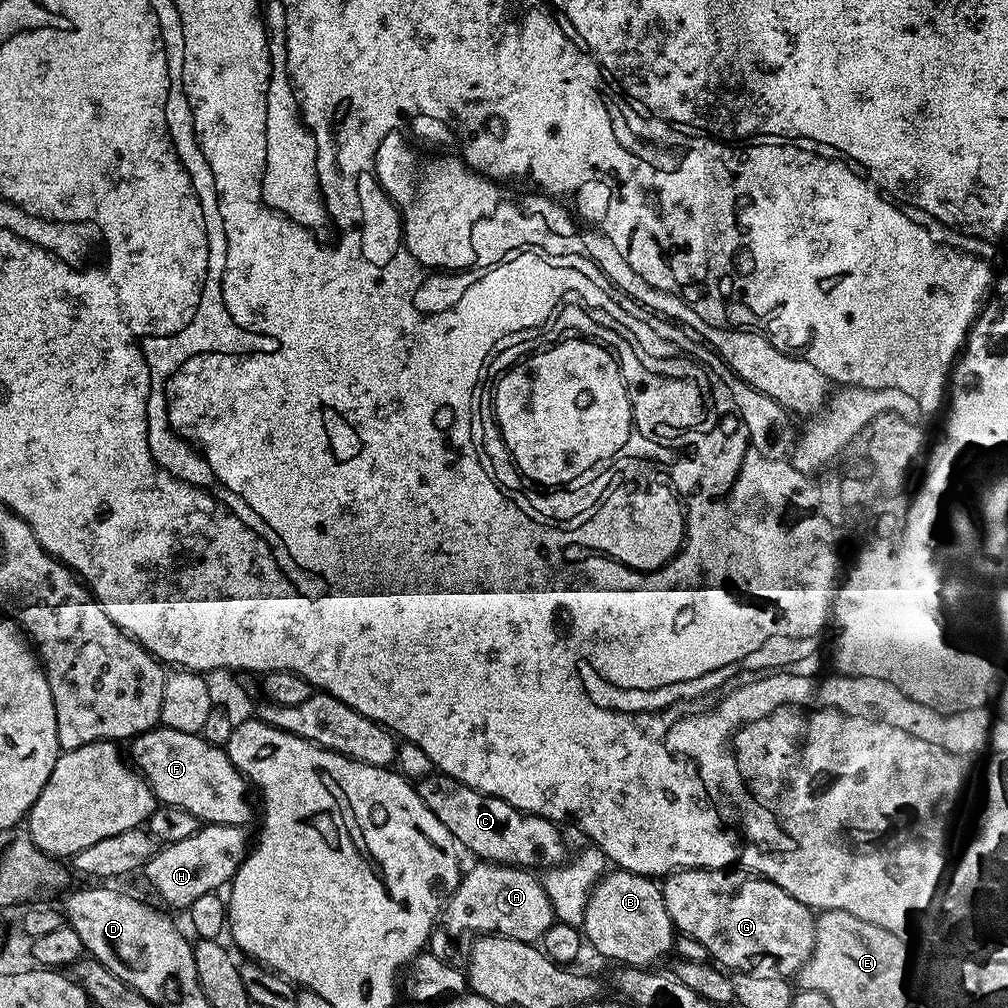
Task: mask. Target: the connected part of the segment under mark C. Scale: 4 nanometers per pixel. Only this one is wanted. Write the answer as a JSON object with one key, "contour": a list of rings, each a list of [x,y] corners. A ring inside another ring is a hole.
{"contour":[[[443,774],[427,776],[415,785],[415,789],[422,802],[430,806],[430,814],[434,814],[434,818],[438,818],[438,822],[450,830],[463,851],[465,848],[466,851],[473,852],[477,861],[527,870],[547,870],[556,868],[569,859],[568,848],[560,837],[561,829],[545,816],[521,812],[510,806],[510,802],[502,802],[502,798],[482,794]]]}

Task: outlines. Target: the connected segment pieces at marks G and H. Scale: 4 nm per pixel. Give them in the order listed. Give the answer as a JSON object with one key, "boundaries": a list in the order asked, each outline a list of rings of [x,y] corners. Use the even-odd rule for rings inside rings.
{"boundaries":[[[[682,868],[662,880],[666,910],[670,914],[677,933],[695,938],[706,946],[709,957],[719,967],[733,973],[749,972],[758,978],[782,978],[788,980],[810,958],[814,950],[816,916],[798,898],[786,894],[782,886],[747,870],[719,868]]],[[[204,824],[183,842],[163,845],[152,855],[151,860],[144,865],[142,875],[148,879],[149,886],[169,904],[169,906],[167,905],[169,909],[180,908],[180,910],[187,910],[194,902],[194,898],[231,885],[238,866],[250,851],[250,836],[247,836],[244,832],[247,831],[239,824]]]]}

